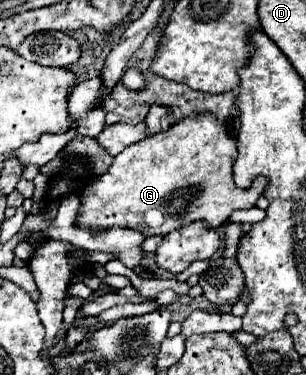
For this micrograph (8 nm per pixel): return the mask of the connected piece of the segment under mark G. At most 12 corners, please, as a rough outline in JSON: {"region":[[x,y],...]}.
{"region":[[191,115],[123,149],[77,225],[219,227],[265,191],[233,181],[237,139]]}

